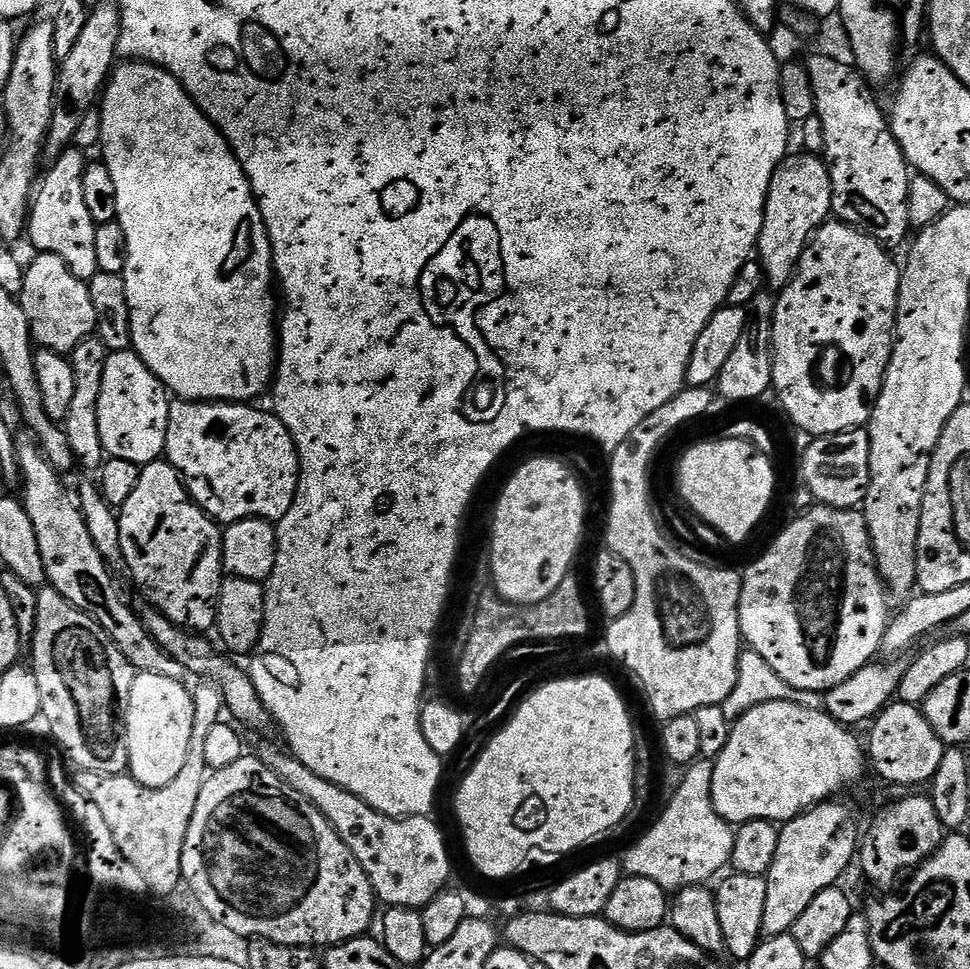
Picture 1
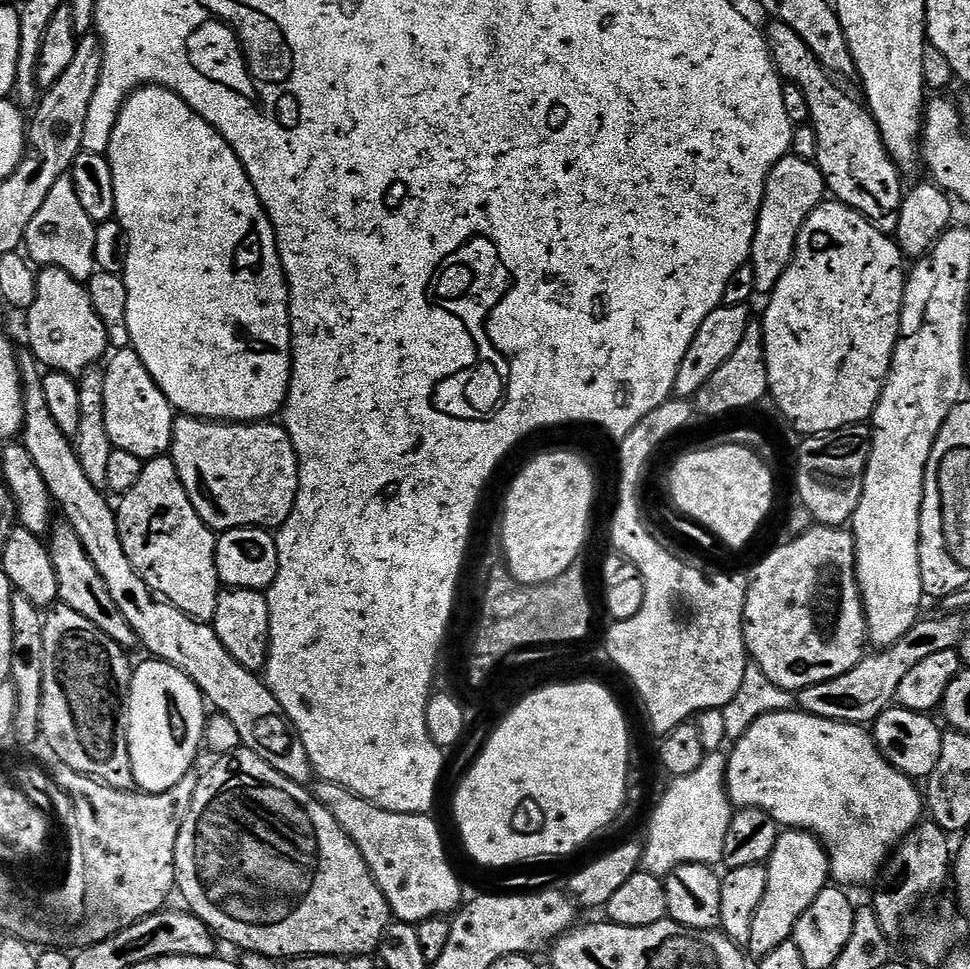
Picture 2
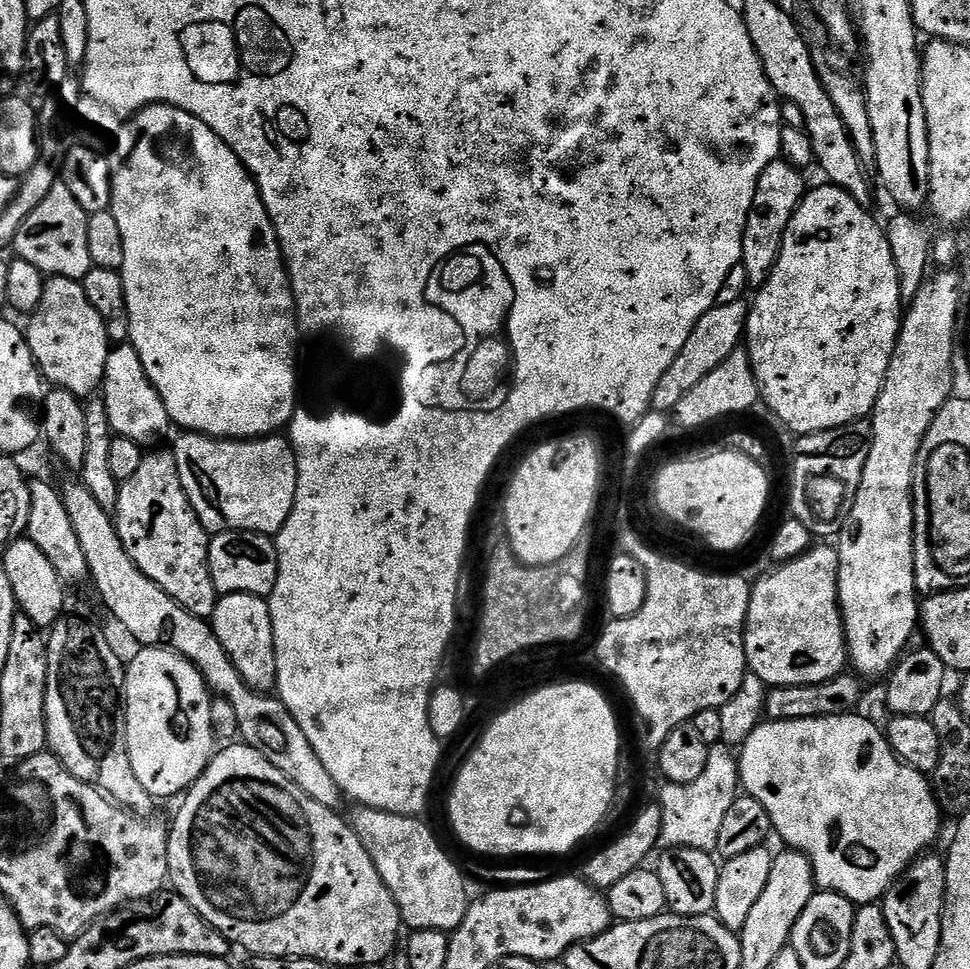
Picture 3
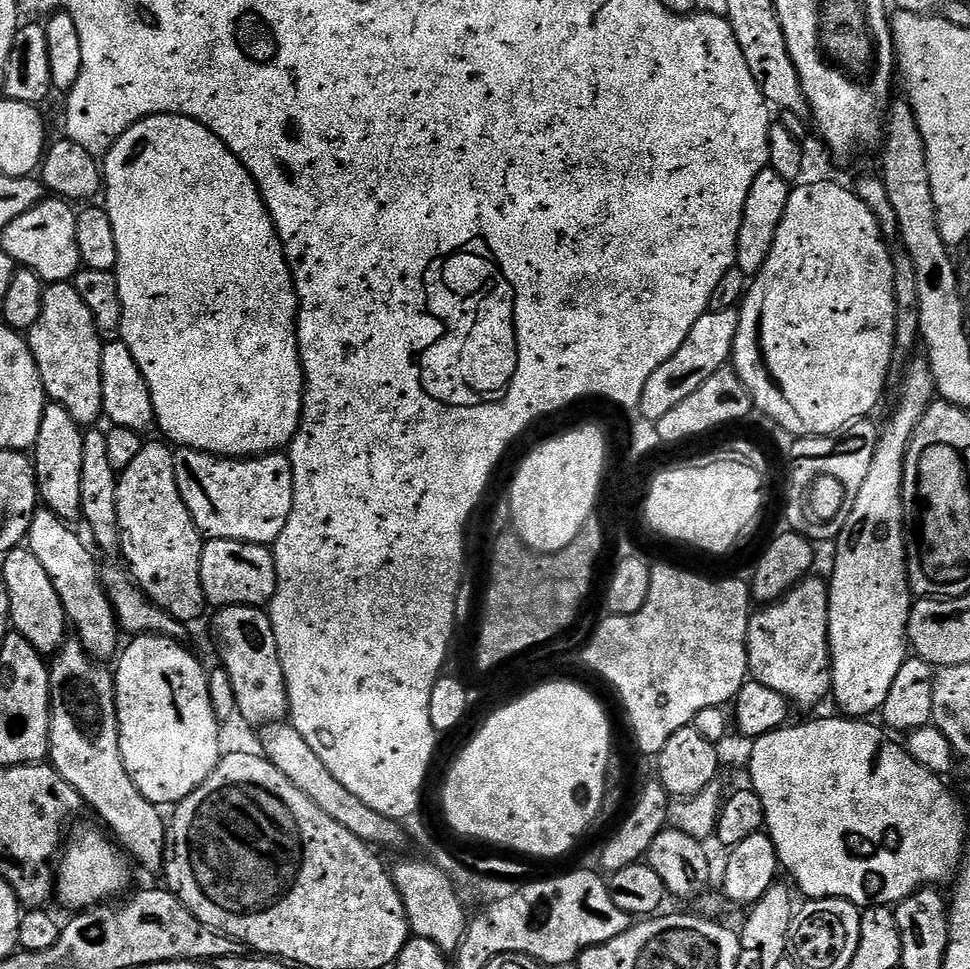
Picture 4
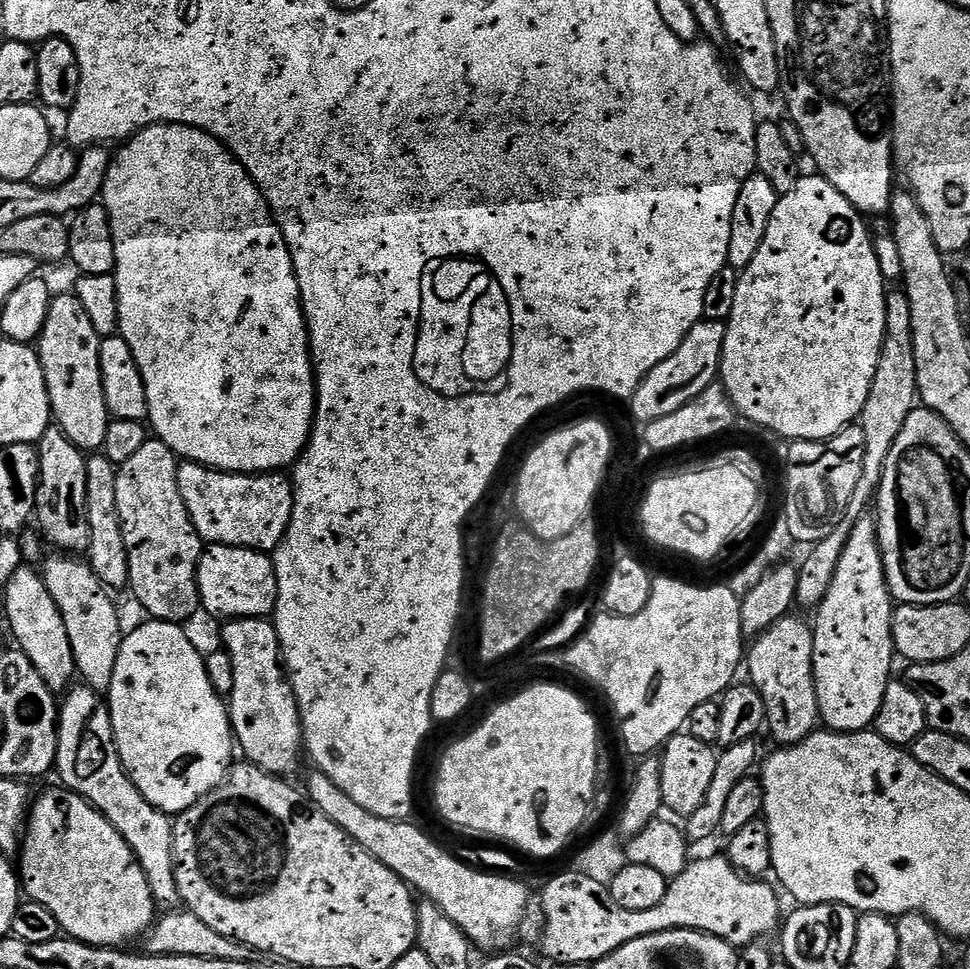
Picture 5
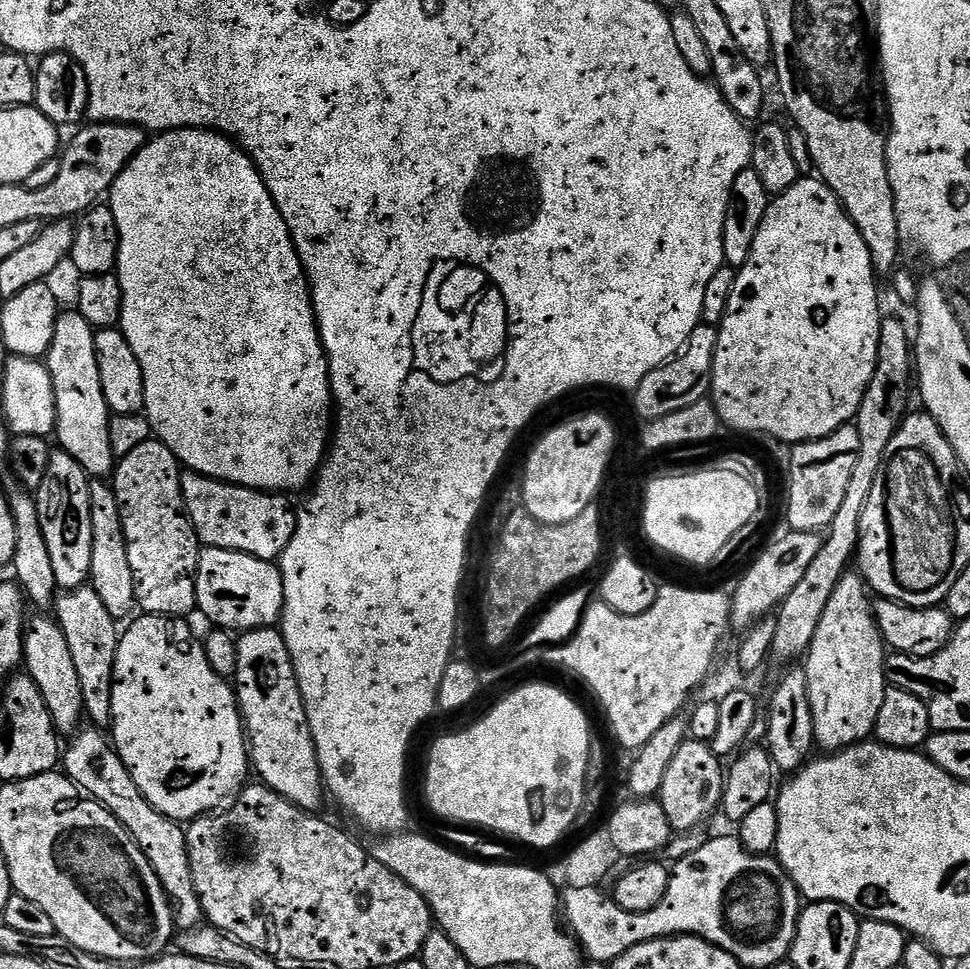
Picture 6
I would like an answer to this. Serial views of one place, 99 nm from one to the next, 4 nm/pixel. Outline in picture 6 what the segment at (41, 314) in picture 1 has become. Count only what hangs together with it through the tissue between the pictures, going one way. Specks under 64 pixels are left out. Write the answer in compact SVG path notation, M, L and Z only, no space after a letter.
M75 310L61 311L56 318L54 338L50 342L50 350L46 363L50 370L50 378L54 382L54 398L56 399L56 430L55 439L60 439L59 447L69 452L82 466L82 470L92 478L108 478L114 472L114 457L110 450L110 413L106 394L102 394L102 374L98 374L98 354L94 350L94 338L97 329L82 318L82 314Z

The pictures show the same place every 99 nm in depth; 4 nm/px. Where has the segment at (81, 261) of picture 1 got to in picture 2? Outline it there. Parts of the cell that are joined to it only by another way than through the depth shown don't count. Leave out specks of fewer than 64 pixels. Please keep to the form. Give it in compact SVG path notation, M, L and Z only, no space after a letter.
M67 175L54 182L46 202L42 202L42 207L38 209L38 214L34 214L30 226L26 226L22 248L33 265L66 270L70 278L87 282L98 271L94 254L95 237L96 224L82 208L75 182L71 175Z

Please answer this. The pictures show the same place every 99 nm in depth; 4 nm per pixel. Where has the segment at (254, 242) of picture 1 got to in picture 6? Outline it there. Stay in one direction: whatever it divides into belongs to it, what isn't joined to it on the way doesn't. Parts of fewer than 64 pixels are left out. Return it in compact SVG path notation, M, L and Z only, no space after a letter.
M177 128L171 132L161 132L155 138L145 143L142 151L127 164L116 176L116 181L110 189L110 207L114 214L114 222L118 222L118 234L120 245L118 246L118 258L114 274L120 280L122 286L122 314L118 325L123 332L126 342L130 342L130 350L134 350L134 358L138 358L138 366L142 366L142 378L144 379L144 412L152 424L155 439L166 445L176 455L185 469L198 472L202 476L209 476L212 480L222 480L225 484L237 484L243 488L257 488L260 492L274 492L277 494L293 494L301 488L307 489L311 485L315 475L320 471L321 464L330 443L330 429L334 424L334 405L332 402L332 388L328 384L328 359L324 357L324 347L320 341L320 331L316 325L316 315L312 309L312 294L308 291L308 276L304 273L304 267L300 261L300 255L296 253L296 247L292 241L290 230L266 186L266 182L256 169L255 162L249 158L247 152L234 140L227 136L221 136L215 130L206 128Z

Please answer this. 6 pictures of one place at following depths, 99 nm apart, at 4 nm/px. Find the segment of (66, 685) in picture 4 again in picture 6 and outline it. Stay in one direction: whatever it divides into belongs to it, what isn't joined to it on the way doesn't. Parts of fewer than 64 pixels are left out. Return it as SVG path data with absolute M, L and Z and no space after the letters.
M95 726L81 727L71 740L72 745L69 748L67 745L62 752L63 775L74 781L81 793L110 810L120 825L132 835L174 905L175 927L180 930L199 928L204 920L204 911L192 881L185 825L162 814L144 797L142 790L138 790L138 782L134 782L130 770L126 770L122 758L101 729Z

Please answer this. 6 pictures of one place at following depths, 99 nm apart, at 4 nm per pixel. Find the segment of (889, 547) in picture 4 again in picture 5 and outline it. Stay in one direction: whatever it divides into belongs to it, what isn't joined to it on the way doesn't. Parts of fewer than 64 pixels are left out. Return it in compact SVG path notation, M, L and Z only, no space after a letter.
M866 514L854 530L850 530L846 550L842 550L838 570L834 570L834 582L830 582L826 598L814 612L814 686L818 694L820 719L825 729L833 732L862 732L875 725L882 698L886 694L886 686L894 676L892 656L894 657L896 647L892 641L893 607L892 592L888 588L882 566L876 521Z

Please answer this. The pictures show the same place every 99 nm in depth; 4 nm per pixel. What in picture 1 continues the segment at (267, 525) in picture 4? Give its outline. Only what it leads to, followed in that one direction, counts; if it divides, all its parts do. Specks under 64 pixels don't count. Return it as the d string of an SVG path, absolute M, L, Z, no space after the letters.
M179 398L172 400L170 406L170 422L168 423L168 433L166 434L166 446L164 447L166 459L169 464L173 464L180 475L184 477L184 484L197 506L208 513L213 520L221 525L227 526L239 520L267 520L269 522L279 522L290 510L290 506L296 497L298 482L300 481L300 455L296 449L294 438L290 430L276 416L275 411L263 412L260 408L252 408L248 402L205 402L203 400L182 400Z

